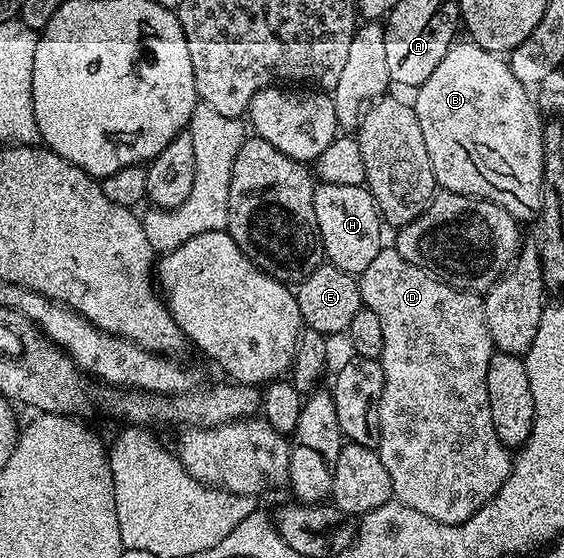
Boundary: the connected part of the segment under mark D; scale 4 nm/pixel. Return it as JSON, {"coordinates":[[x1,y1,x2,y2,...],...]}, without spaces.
{"coordinates":[[380,246,377,257,369,264,363,274,358,276,359,292,363,298,363,306,373,309,381,321,381,329,385,336,385,349,383,350,382,364,385,373,385,389,381,393,381,437,377,448,379,457,392,481,392,493,398,502,409,509,417,509,417,513,425,513,425,517,433,517,433,521,441,521,445,525,457,525,469,521,477,509,486,505,501,489,501,485,511,475,513,455,497,437,497,429,493,429,493,413,489,413,489,397,487,396,487,374,489,361,493,354,491,334,485,321,483,300,474,291,460,291,458,287,451,287,442,279,435,278,431,272,405,261,401,253,395,251,394,246]]}

